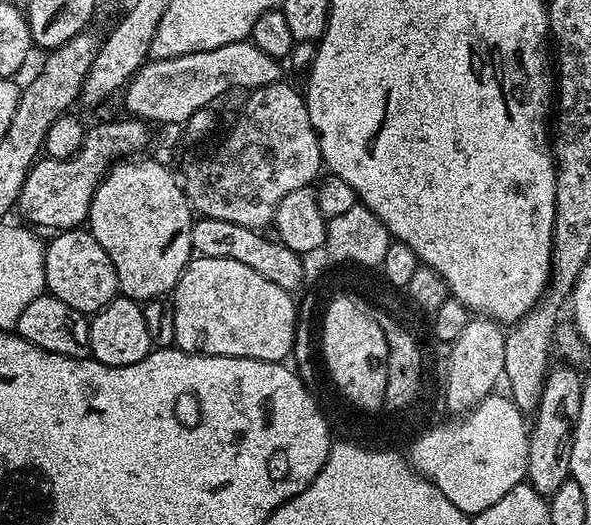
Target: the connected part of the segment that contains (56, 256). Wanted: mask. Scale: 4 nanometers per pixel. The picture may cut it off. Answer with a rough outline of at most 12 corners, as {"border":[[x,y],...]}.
{"border":[[90,230],[50,236],[46,290],[82,315],[120,294]]}

